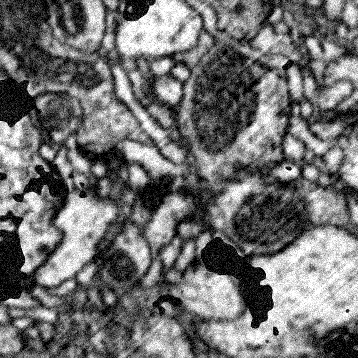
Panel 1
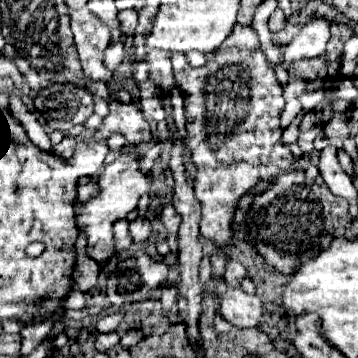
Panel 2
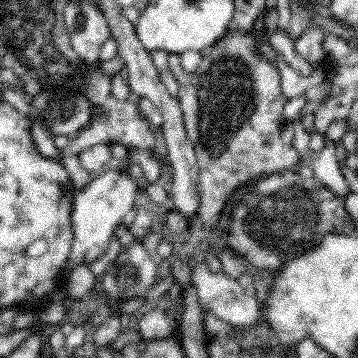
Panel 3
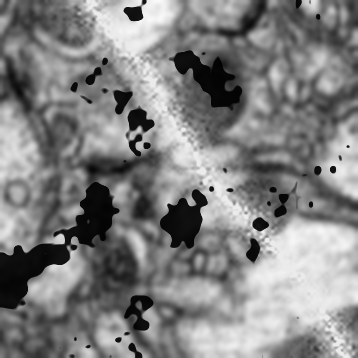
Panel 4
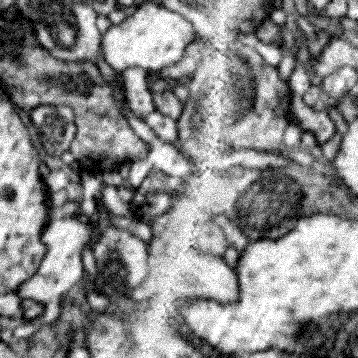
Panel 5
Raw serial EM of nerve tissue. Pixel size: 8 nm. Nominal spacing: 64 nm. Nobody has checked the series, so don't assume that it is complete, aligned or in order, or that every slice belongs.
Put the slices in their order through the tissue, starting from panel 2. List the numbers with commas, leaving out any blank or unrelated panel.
2, 3, 1, 5, 4

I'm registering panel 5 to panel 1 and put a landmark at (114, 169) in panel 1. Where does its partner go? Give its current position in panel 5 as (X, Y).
(110, 180)

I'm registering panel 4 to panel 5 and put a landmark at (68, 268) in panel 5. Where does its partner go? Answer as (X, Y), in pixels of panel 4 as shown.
(78, 266)

